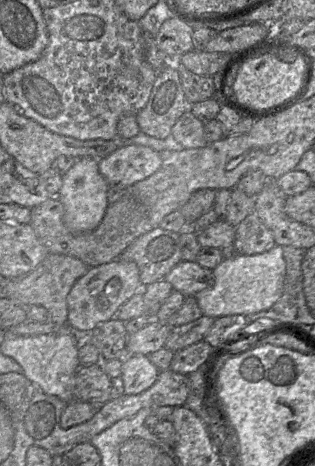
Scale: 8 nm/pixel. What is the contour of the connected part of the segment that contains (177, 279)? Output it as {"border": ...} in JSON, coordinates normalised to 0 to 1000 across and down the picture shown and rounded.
{"border":[[[571,560],[524,597],[587,637],[619,635],[676,609],[676,579],[635,571],[622,560]]]}

